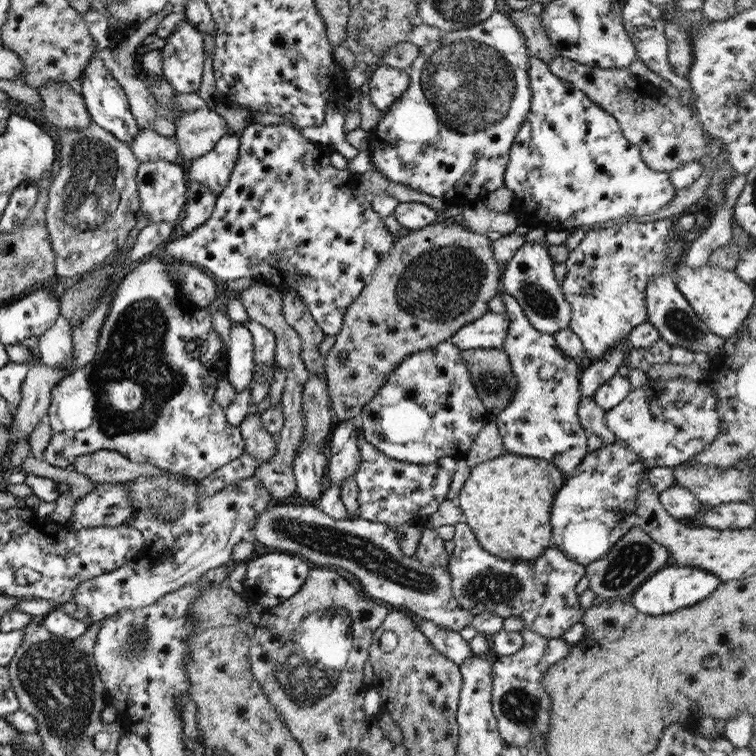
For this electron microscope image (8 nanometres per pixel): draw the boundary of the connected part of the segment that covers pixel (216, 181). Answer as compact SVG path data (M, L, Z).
M240 132L222 136L214 150L192 161L188 178L209 186L216 196L226 188L240 148Z

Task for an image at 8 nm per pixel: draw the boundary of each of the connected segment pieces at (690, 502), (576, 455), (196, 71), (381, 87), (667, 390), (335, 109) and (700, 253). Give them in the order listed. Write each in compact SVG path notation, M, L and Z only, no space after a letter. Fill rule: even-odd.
M672 485L659 492L662 506L675 518L696 518L702 513L704 505L697 496L682 485Z
M500 290L498 295L504 301L505 312L510 320L502 350L506 352L510 370L518 382L510 404L494 417L504 446L510 454L550 462L564 476L569 477L574 474L574 470L578 470L584 456L588 454L588 434L579 424L579 404L582 400L579 377L583 362L564 354L552 335L535 330L513 296L505 290ZM544 364L552 364L556 368L554 376L548 380L540 376Z
M189 20L165 39L161 49L163 73L178 93L197 93L204 64L203 34Z
M380 64L375 66L369 83L371 101L378 110L386 110L409 87L408 71Z
M647 377L642 387L634 387L623 399L623 402L605 411L606 426L616 438L627 442L636 456L644 462L648 470L660 466L675 468L686 464L718 436L721 425L721 415L717 411L718 391L712 382L707 380L689 380L688 378L652 379Z
M342 101L330 102L326 105L324 123L320 127L305 127L303 129L298 128L298 131L310 141L314 143L320 143L327 146L332 143L336 150L344 155L346 159L352 160L359 150L354 148L345 139L345 122L346 115L350 111L346 108Z
M746 174L736 176L726 187L721 207L711 216L708 229L690 244L682 258L688 266L700 268L708 264L708 257L716 248L727 245L733 237L731 225L734 205L746 184Z

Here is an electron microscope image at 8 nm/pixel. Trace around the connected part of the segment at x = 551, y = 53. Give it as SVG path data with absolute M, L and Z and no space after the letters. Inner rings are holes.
M528 10L514 11L510 18L512 22L522 31L526 41L527 50L531 57L539 58L546 64L559 56L553 42L547 35L541 18L531 14Z

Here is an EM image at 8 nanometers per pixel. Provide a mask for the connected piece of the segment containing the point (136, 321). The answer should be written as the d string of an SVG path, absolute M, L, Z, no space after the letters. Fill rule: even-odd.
M149 257L149 259L143 260L125 272L113 294L111 307L106 315L106 322L100 330L94 359L92 362L88 362L86 366L82 366L82 368L64 376L61 382L51 391L51 406L47 415L52 428L52 437L44 452L43 460L53 467L65 469L72 465L77 457L93 454L100 450L116 450L131 462L147 463L156 468L170 471L176 476L187 476L200 482L206 480L216 470L224 468L228 462L234 462L238 459L238 456L242 456L245 444L240 428L232 426L226 421L225 410L215 400L218 382L227 378L227 358L224 354L222 336L214 330L210 316L211 314L208 311L204 308L198 308L191 299L179 292L167 273L167 266L158 260L158 257Z

